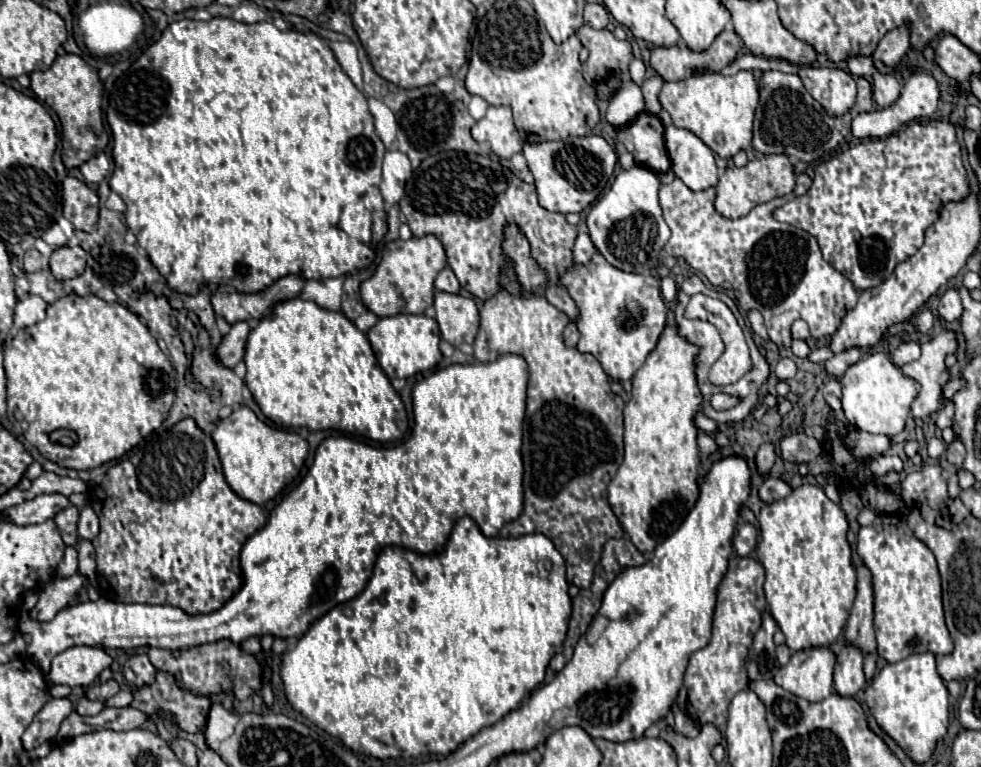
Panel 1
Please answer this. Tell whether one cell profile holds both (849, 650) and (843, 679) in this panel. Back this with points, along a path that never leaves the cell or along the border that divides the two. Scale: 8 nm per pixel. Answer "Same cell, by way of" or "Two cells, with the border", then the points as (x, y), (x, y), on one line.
Same cell, by way of (847, 665)

